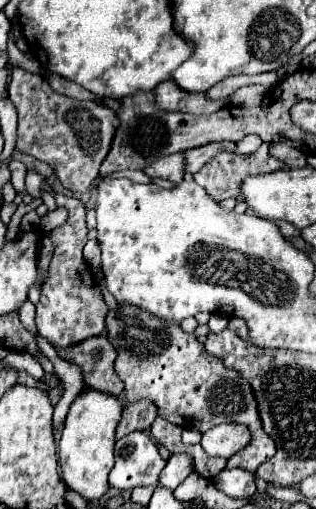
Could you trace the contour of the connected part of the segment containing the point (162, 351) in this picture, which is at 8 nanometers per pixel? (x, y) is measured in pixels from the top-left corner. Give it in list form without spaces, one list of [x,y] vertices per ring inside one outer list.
[[[119,303],[117,311],[107,313],[105,327],[107,339],[117,349],[115,373],[125,383],[125,407],[147,399],[157,407],[159,417],[197,431],[207,431],[219,423],[247,425],[251,431],[249,447],[229,458],[226,469],[243,467],[255,473],[261,463],[275,455],[275,441],[261,427],[257,403],[247,381],[237,377],[235,371],[227,371],[219,359],[207,357],[207,351],[203,351],[203,345],[195,335],[185,333],[177,323],[161,321],[127,303]]]

